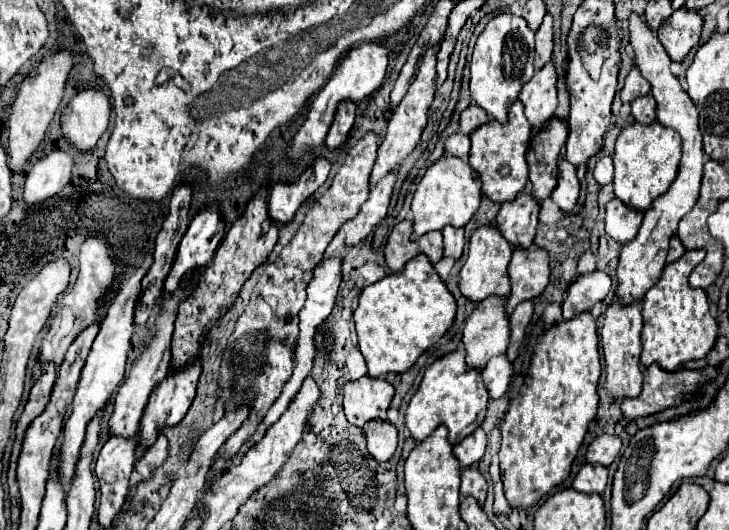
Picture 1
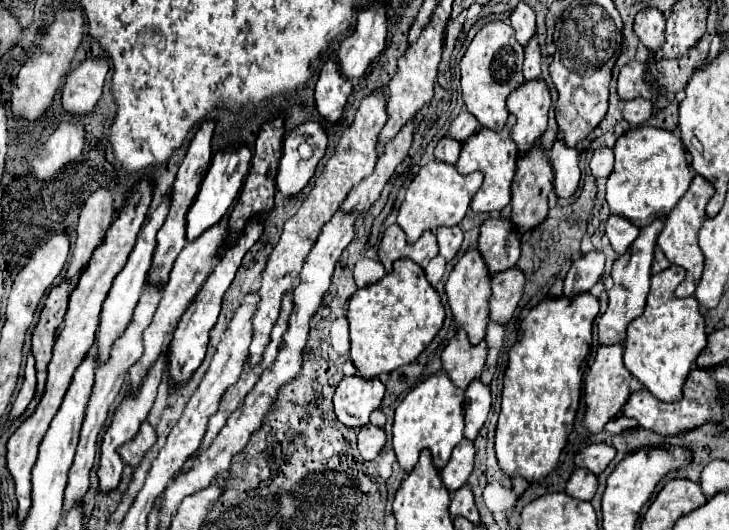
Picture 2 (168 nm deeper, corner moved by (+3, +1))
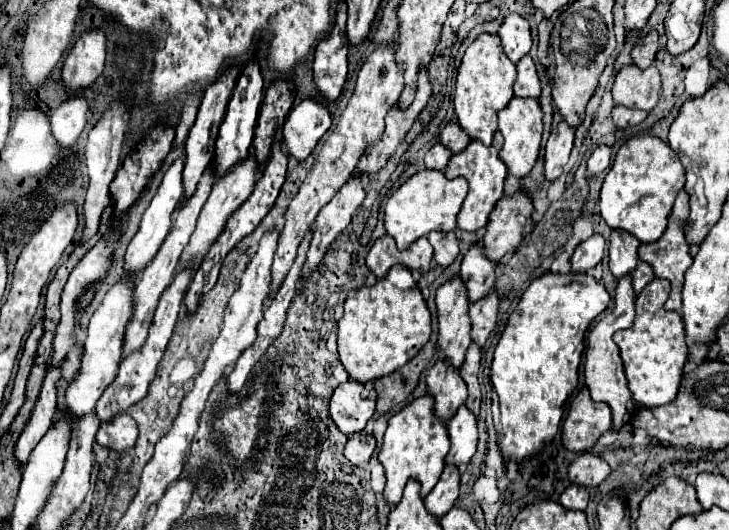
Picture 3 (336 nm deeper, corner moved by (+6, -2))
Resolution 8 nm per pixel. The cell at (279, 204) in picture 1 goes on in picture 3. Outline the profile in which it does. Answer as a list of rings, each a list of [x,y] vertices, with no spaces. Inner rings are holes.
[[[306,99],[290,111],[282,127],[280,145],[286,149],[290,159],[294,159],[296,163],[304,163],[328,129],[330,129],[328,109],[316,101]]]

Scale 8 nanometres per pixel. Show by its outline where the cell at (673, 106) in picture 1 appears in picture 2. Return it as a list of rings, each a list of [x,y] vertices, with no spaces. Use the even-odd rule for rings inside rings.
[[[655,220],[653,224],[649,224],[647,228],[641,230],[639,238],[633,242],[633,246],[615,260],[613,270],[611,270],[611,278],[613,278],[613,286],[607,292],[609,294],[609,306],[607,312],[599,318],[597,322],[597,342],[601,346],[611,346],[611,344],[625,344],[625,328],[631,320],[635,320],[637,316],[641,316],[645,302],[647,302],[647,292],[649,292],[649,280],[651,280],[651,262],[653,262],[653,250],[655,250],[655,240],[657,234],[661,232],[663,220]]]

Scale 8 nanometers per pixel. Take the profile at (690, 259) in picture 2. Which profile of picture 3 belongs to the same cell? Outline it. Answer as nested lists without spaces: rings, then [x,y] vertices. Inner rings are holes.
[[[682,189],[676,197],[676,203],[674,203],[674,209],[668,217],[668,225],[662,233],[662,237],[654,243],[642,243],[640,249],[638,249],[638,255],[642,261],[650,263],[656,277],[662,277],[662,279],[668,279],[672,283],[672,291],[670,291],[670,299],[666,301],[666,309],[670,311],[680,311],[682,309],[682,283],[684,283],[684,273],[686,269],[692,265],[692,255],[690,255],[690,245],[686,241],[686,233],[684,233],[684,227],[686,227],[686,219],[690,215],[690,195],[686,193],[686,189]]]

